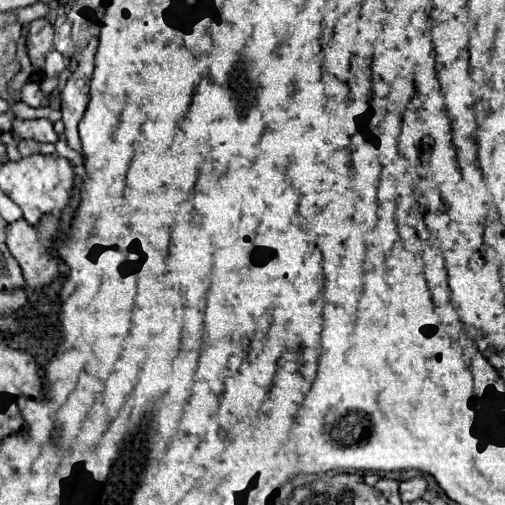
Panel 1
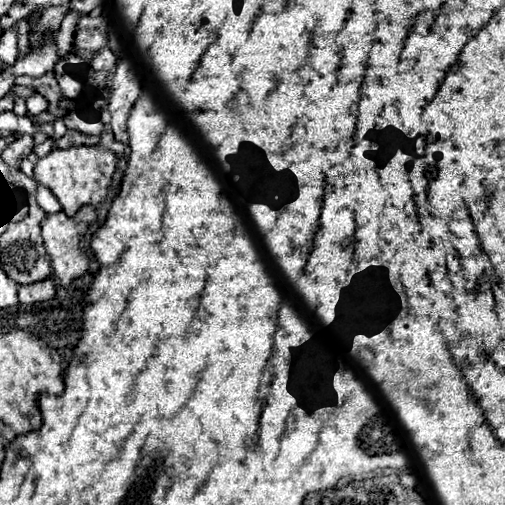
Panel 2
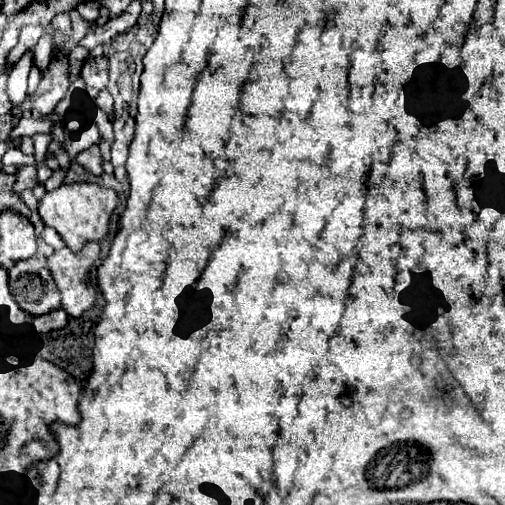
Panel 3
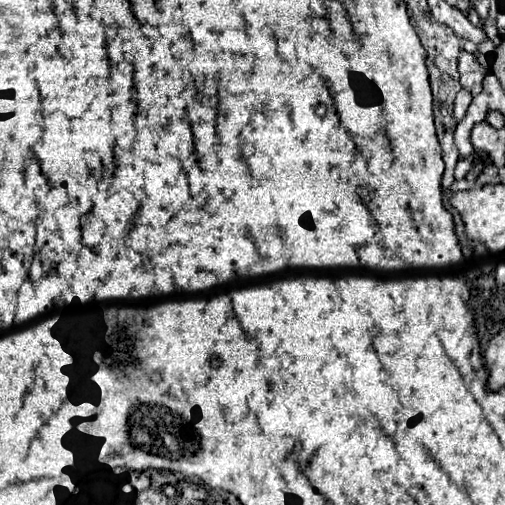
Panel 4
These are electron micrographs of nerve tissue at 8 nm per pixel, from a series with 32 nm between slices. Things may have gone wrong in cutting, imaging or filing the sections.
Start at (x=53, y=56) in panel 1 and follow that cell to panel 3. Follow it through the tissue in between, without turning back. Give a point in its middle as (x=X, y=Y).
(x=104, y=101)

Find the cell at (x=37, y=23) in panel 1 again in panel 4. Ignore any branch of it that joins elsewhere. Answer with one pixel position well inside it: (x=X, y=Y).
(x=471, y=73)

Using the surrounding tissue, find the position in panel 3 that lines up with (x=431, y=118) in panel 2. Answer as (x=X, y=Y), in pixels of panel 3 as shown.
(x=471, y=129)

